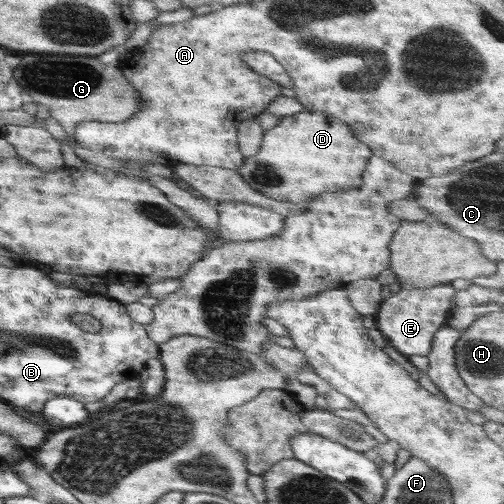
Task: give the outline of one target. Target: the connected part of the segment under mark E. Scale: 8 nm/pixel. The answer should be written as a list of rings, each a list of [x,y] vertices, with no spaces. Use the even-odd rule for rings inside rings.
[[[450,283],[426,288],[415,285],[404,286],[398,293],[383,299],[374,318],[375,327],[398,352],[408,357],[426,356],[430,352],[434,334],[447,322],[452,310],[454,293],[456,290]]]

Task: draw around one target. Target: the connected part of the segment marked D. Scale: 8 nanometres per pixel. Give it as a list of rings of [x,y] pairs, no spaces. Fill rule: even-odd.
[[[304,110],[281,117],[276,126],[266,130],[260,150],[246,158],[238,172],[250,188],[272,200],[306,204],[320,194],[360,186],[360,176],[372,155],[370,147],[358,142],[339,118]]]

